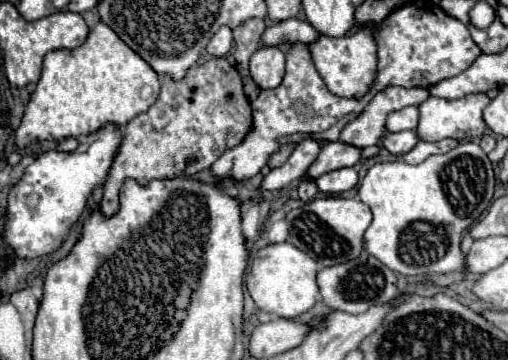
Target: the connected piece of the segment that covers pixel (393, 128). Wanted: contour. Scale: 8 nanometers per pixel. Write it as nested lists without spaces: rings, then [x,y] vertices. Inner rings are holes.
[[[407,106],[403,110],[391,112],[387,116],[387,132],[401,132],[401,130],[415,130],[419,124],[419,108],[417,106]]]

